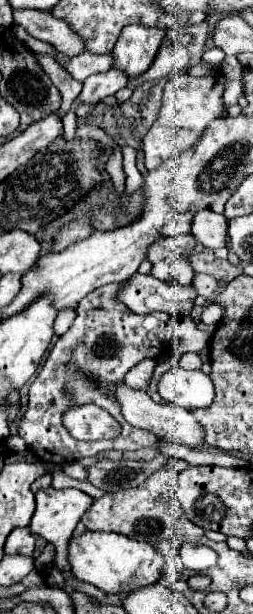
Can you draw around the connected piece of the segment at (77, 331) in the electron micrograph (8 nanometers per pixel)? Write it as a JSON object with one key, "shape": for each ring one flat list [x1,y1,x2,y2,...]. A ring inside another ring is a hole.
{"shape":[[119,284,101,286,87,296,87,302,79,302,73,326,57,340,41,372,37,374,37,378,29,388,29,404,25,416,19,422,19,436,23,436,27,448,47,464,65,464,79,460,83,456,95,456,97,452,103,450,121,450,121,452,139,450,145,446,153,446,157,442,157,436,151,430,129,426,125,418,121,418,117,402,105,398,105,394,97,392,97,388,89,382,89,378,101,382,119,382,123,380,127,370,133,368,139,360,157,358,165,348,165,334,171,316,167,312,151,312,151,314,131,312,125,304,115,300,115,286],[85,402,105,408,121,424,123,428,121,434,111,440,103,439,99,442,75,440,61,426,61,414,71,404,85,404]]}

